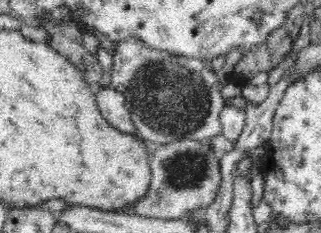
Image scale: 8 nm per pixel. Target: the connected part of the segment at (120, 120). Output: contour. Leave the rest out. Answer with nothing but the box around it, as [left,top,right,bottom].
[94,84,140,138]

